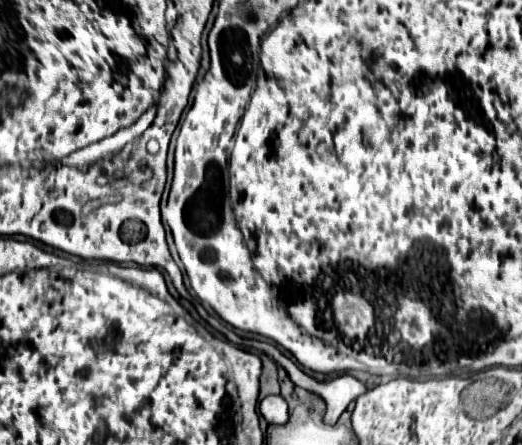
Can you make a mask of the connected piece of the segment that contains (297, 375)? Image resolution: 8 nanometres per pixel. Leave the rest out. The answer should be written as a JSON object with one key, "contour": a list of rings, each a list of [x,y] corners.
{"contour":[[[193,302],[193,304],[195,304],[195,308],[197,308],[197,312],[199,312],[199,316],[201,316],[205,322],[209,322],[209,324],[211,324],[215,330],[219,330],[221,334],[225,334],[229,342],[233,342],[233,344],[237,344],[237,346],[243,346],[243,348],[254,348],[260,352],[265,352],[265,354],[267,354],[269,358],[273,358],[273,360],[275,360],[279,366],[283,366],[283,368],[285,368],[285,372],[289,374],[291,382],[295,382],[295,384],[301,384],[301,388],[305,388],[305,390],[311,390],[311,392],[315,392],[315,394],[322,396],[325,404],[327,404],[327,410],[325,410],[323,417],[323,421],[327,424],[335,424],[335,422],[337,422],[337,418],[339,418],[339,416],[345,412],[345,408],[347,408],[347,406],[349,406],[349,404],[351,404],[351,402],[353,402],[357,396],[361,396],[361,394],[365,392],[365,384],[363,384],[363,382],[359,382],[357,378],[349,376],[349,374],[341,374],[341,376],[337,376],[337,378],[333,378],[333,380],[327,380],[327,382],[317,382],[315,378],[311,378],[311,376],[307,376],[303,370],[299,370],[295,362],[291,362],[291,359],[281,354],[281,352],[277,350],[275,344],[237,336],[237,334],[235,334],[235,332],[233,332],[233,330],[231,330],[227,324],[223,324],[221,320],[217,320],[217,318],[209,316],[209,314],[207,314],[207,310],[205,310],[205,308],[203,308],[199,302]]]}

